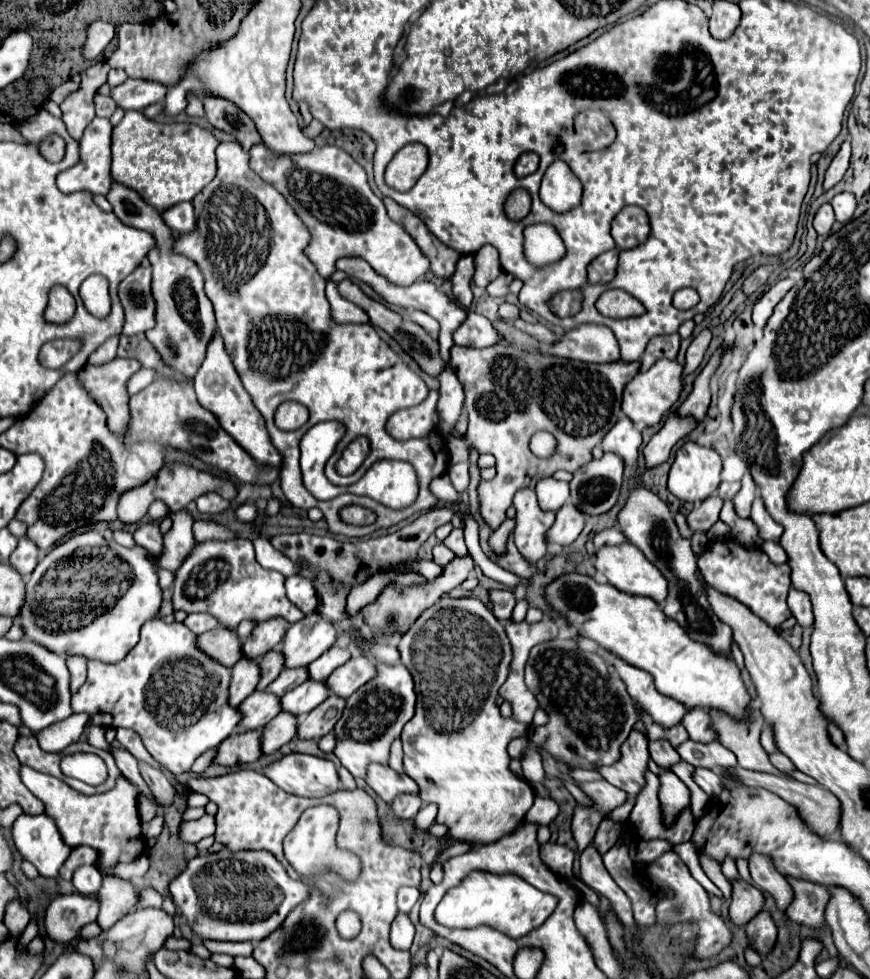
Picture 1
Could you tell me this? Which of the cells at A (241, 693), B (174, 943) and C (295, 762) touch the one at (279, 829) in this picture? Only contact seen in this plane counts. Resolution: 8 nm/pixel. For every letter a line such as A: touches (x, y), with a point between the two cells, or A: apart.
A: apart
B: apart
C: touches (286, 790)

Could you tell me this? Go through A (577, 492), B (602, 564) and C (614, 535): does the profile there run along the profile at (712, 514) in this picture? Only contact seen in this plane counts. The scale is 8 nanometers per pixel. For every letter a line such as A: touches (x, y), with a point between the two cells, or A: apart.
A: apart
B: apart
C: apart

